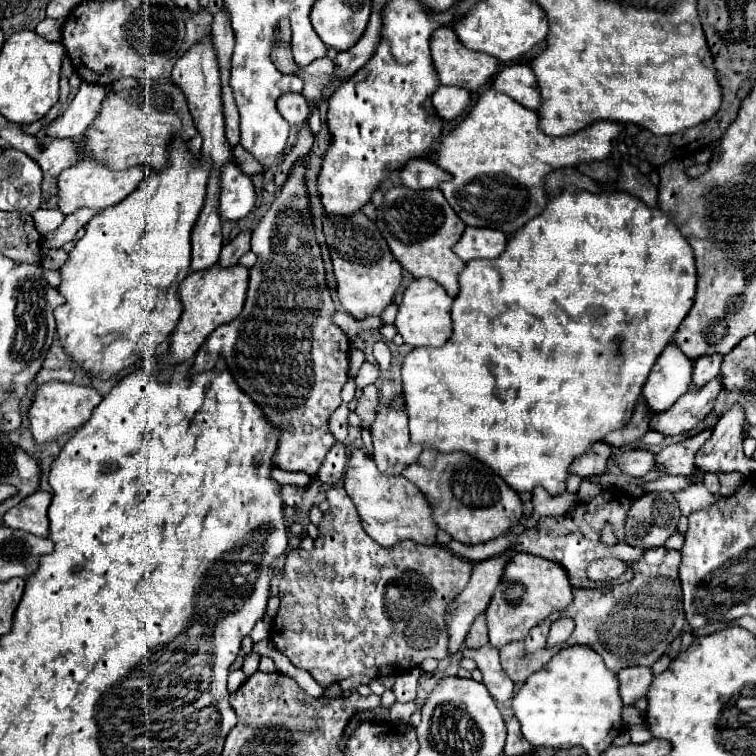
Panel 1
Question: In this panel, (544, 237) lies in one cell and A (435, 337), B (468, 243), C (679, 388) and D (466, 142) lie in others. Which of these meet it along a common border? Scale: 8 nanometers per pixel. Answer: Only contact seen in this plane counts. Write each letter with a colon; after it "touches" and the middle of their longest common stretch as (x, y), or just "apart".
A: touches (450, 334)
B: touches (491, 258)
C: touches (652, 367)
D: touches (531, 219)

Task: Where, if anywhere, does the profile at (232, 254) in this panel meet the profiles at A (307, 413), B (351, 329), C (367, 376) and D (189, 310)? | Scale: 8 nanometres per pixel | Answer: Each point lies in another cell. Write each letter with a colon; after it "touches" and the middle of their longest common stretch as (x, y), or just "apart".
A: touches (249, 241)
B: apart
C: apart
D: touches (226, 267)

